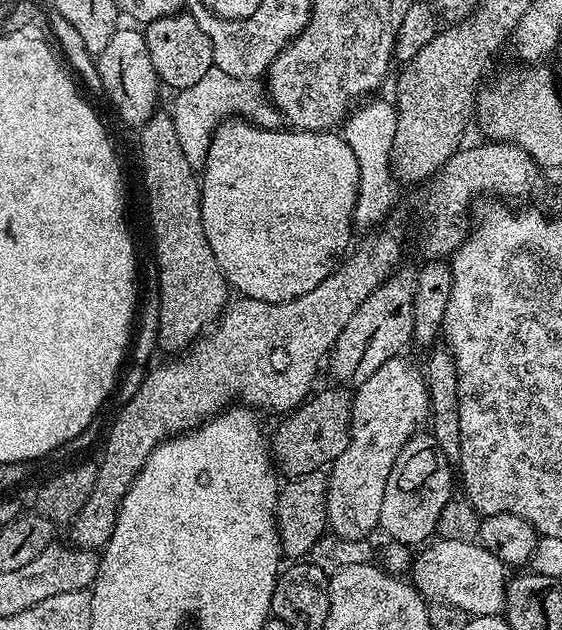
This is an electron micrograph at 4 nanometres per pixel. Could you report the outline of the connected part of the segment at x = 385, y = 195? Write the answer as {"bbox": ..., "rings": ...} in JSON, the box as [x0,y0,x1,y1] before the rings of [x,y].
{"bbox":[342,99,397,228],"rings":[[[380,99],[362,109],[357,108],[347,119],[342,134],[359,167],[359,196],[356,199],[356,208],[352,214],[355,226],[375,228],[392,211],[396,203],[396,187],[391,172],[391,155],[394,132],[397,129],[397,113],[395,104]]]}

